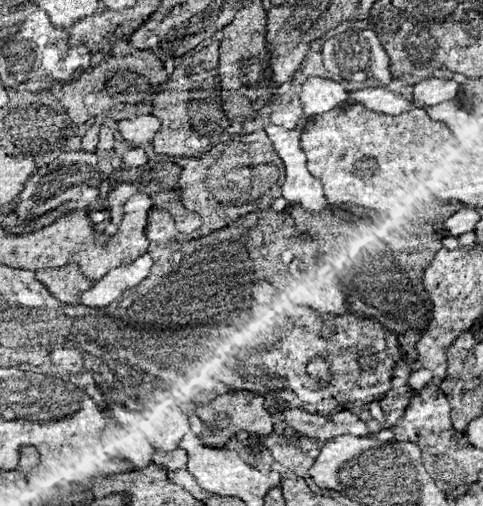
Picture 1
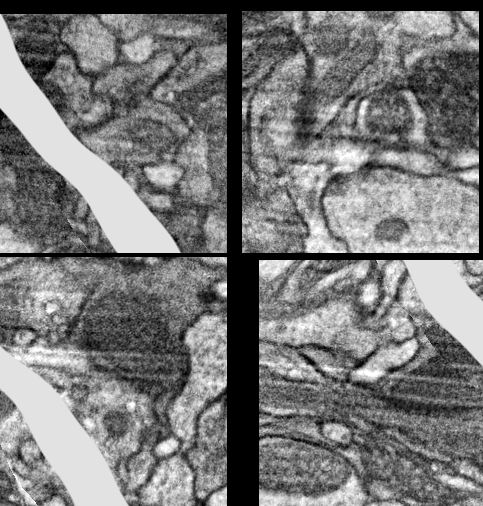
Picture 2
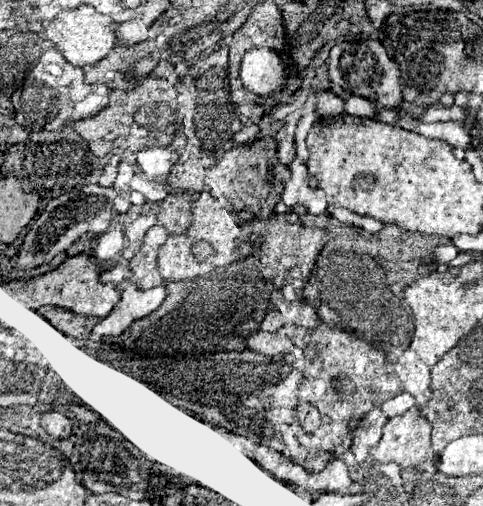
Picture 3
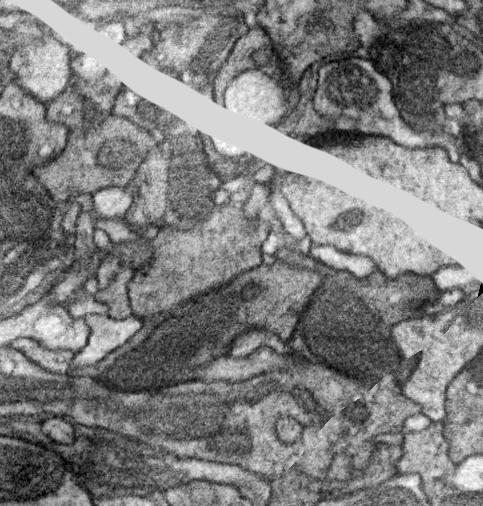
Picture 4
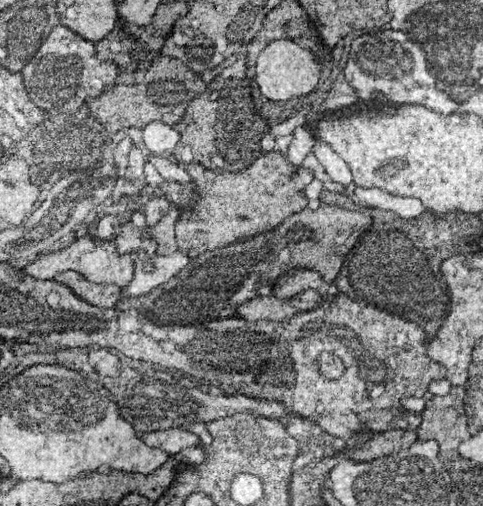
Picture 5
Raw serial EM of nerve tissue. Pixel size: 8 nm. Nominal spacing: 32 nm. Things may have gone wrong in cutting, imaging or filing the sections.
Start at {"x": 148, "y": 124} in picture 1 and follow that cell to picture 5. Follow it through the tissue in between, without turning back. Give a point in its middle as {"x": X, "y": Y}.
{"x": 160, "y": 139}

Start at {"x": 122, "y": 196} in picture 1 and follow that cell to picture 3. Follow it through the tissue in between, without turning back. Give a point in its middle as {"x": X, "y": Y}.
{"x": 136, "y": 232}

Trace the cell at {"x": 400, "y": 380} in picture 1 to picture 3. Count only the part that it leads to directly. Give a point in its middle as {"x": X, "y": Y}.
{"x": 370, "y": 430}

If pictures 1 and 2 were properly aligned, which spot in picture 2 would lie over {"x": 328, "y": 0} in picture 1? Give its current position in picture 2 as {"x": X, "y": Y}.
{"x": 372, "y": 53}

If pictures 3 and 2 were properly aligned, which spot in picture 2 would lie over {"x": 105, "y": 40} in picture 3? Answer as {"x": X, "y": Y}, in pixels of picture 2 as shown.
{"x": 109, "y": 56}

